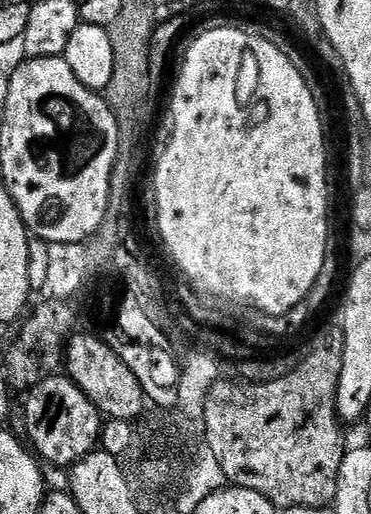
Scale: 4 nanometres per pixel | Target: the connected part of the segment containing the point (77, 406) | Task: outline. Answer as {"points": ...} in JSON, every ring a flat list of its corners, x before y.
{"points":[[59,373,40,381,40,385,32,388,25,399,26,431,30,434,28,443,43,460,46,458,58,467,70,469,99,446,104,416,65,374]]}

